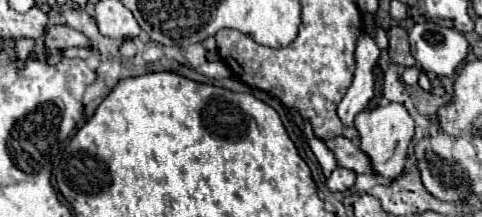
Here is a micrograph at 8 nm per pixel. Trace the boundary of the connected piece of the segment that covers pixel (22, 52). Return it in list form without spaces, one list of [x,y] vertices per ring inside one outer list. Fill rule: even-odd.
[[[23,38],[16,42],[16,53],[20,60],[25,60],[30,55],[34,46],[34,40]]]

